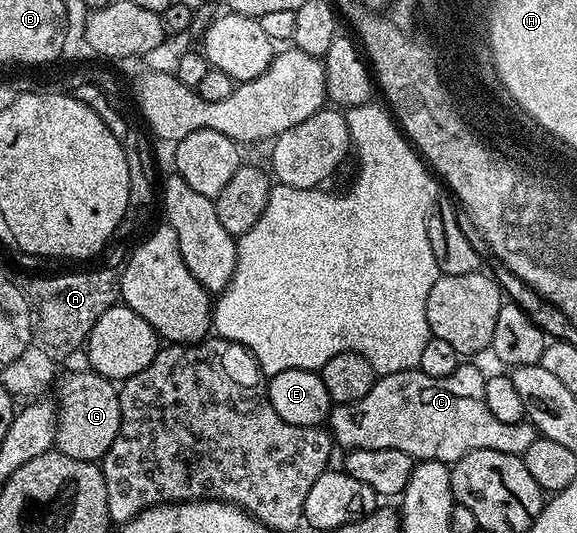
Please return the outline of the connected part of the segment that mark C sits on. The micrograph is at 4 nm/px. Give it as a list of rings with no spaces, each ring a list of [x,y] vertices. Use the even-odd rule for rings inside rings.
[[[458,364],[457,370],[446,377],[432,377],[420,369],[408,369],[398,373],[386,373],[374,380],[371,391],[350,405],[334,404],[329,410],[327,428],[336,444],[342,450],[350,449],[394,449],[403,451],[417,461],[443,461],[452,463],[463,459],[471,451],[503,451],[523,455],[539,436],[536,427],[528,420],[515,423],[499,423],[491,415],[485,398],[486,374],[480,373],[473,365]]]

